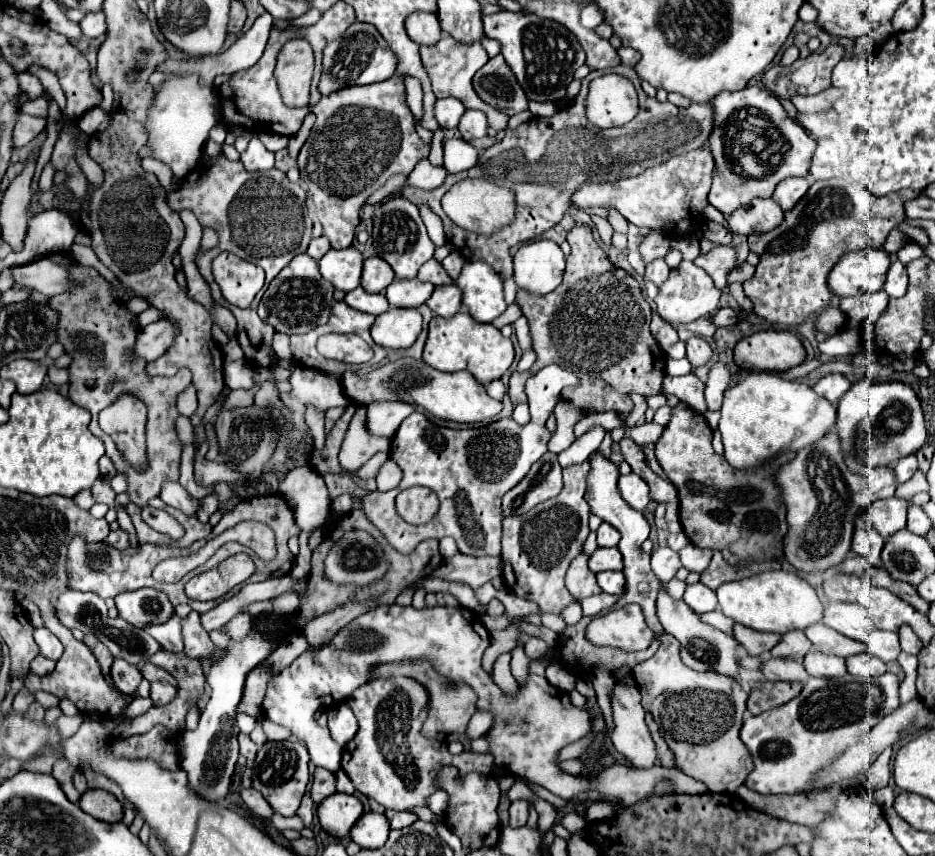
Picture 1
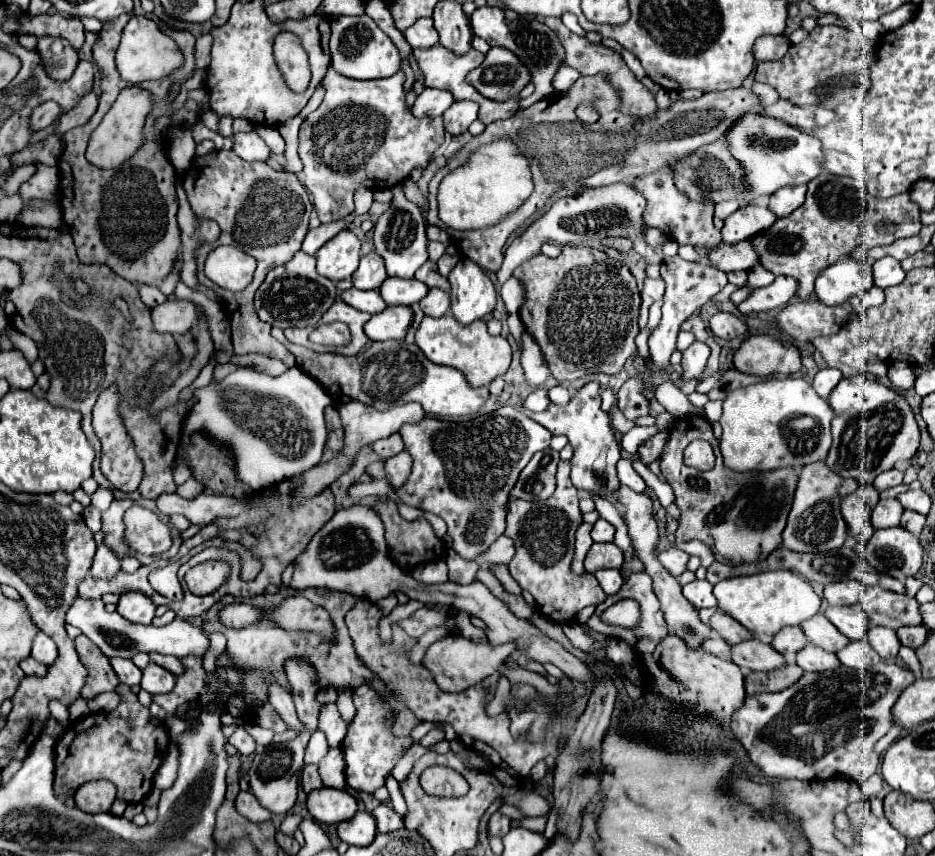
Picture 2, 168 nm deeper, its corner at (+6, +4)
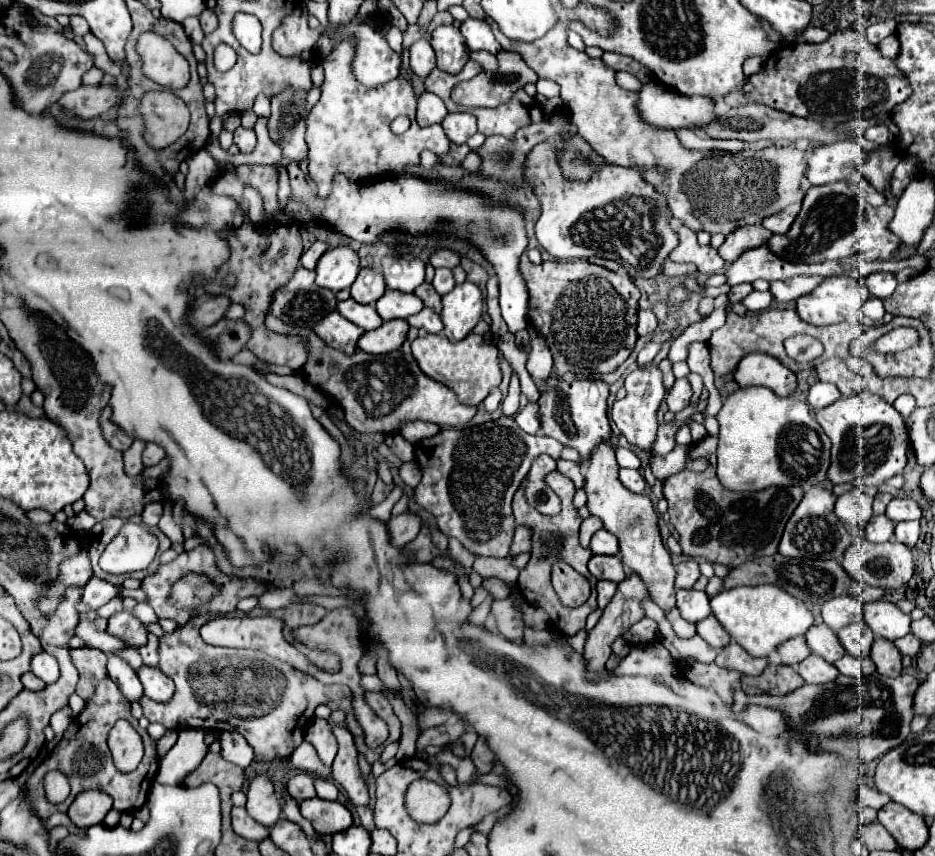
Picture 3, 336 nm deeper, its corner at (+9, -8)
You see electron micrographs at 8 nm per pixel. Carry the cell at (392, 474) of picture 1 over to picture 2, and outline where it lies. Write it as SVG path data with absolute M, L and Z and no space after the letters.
M403 451L401 455L397 455L397 457L391 457L391 459L387 459L385 461L385 477L389 479L389 483L391 483L391 487L395 487L395 489L399 489L403 483L405 483L405 479L409 477L409 473L411 473L411 463L409 463L411 459L409 459L409 455Z

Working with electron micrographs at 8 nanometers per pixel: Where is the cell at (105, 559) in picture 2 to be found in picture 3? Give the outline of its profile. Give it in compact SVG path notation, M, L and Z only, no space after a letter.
M92 577L84 589L82 589L82 603L92 609L92 611L98 611L104 603L108 603L112 597L132 597L134 591L126 591L122 587L114 587L112 583L104 581L104 579L98 579L98 577Z

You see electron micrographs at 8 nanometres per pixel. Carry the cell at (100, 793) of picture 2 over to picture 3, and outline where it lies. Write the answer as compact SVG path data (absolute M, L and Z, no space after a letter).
M82 791L68 807L68 817L80 829L88 829L104 821L112 809L112 799L102 791Z

